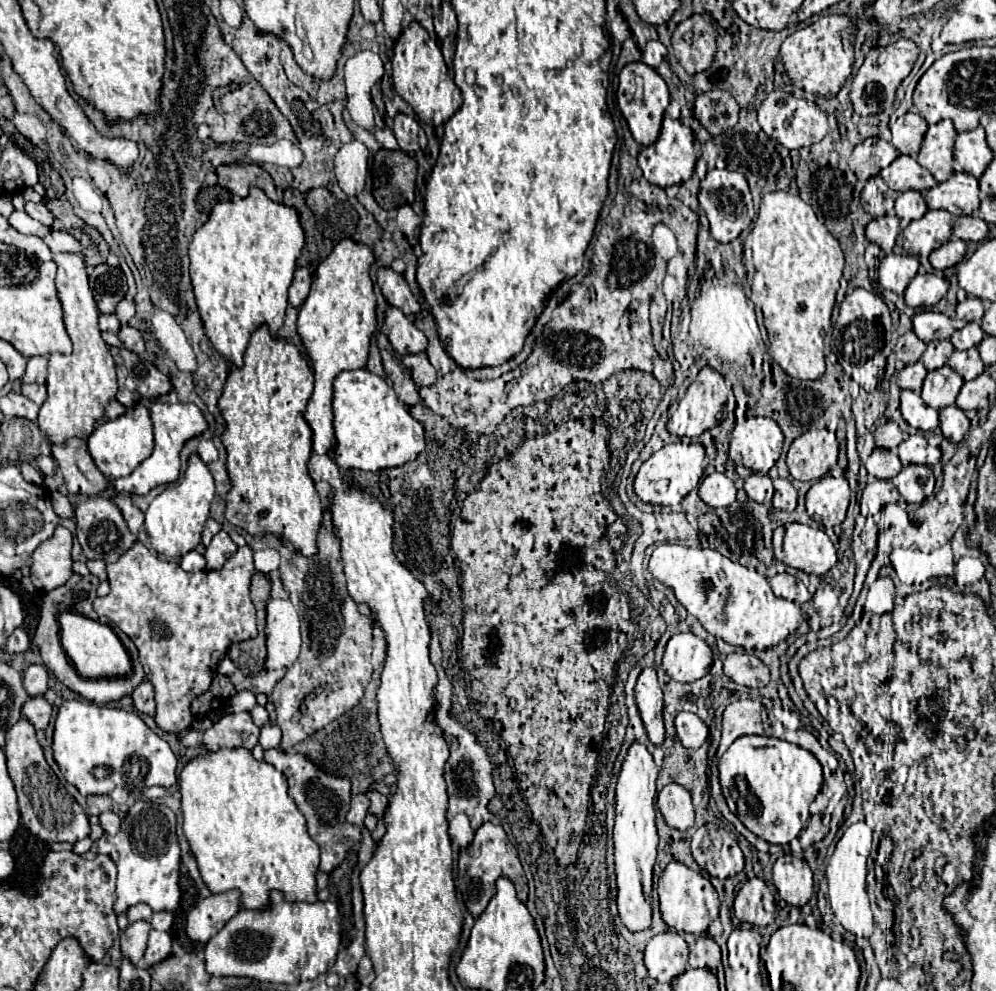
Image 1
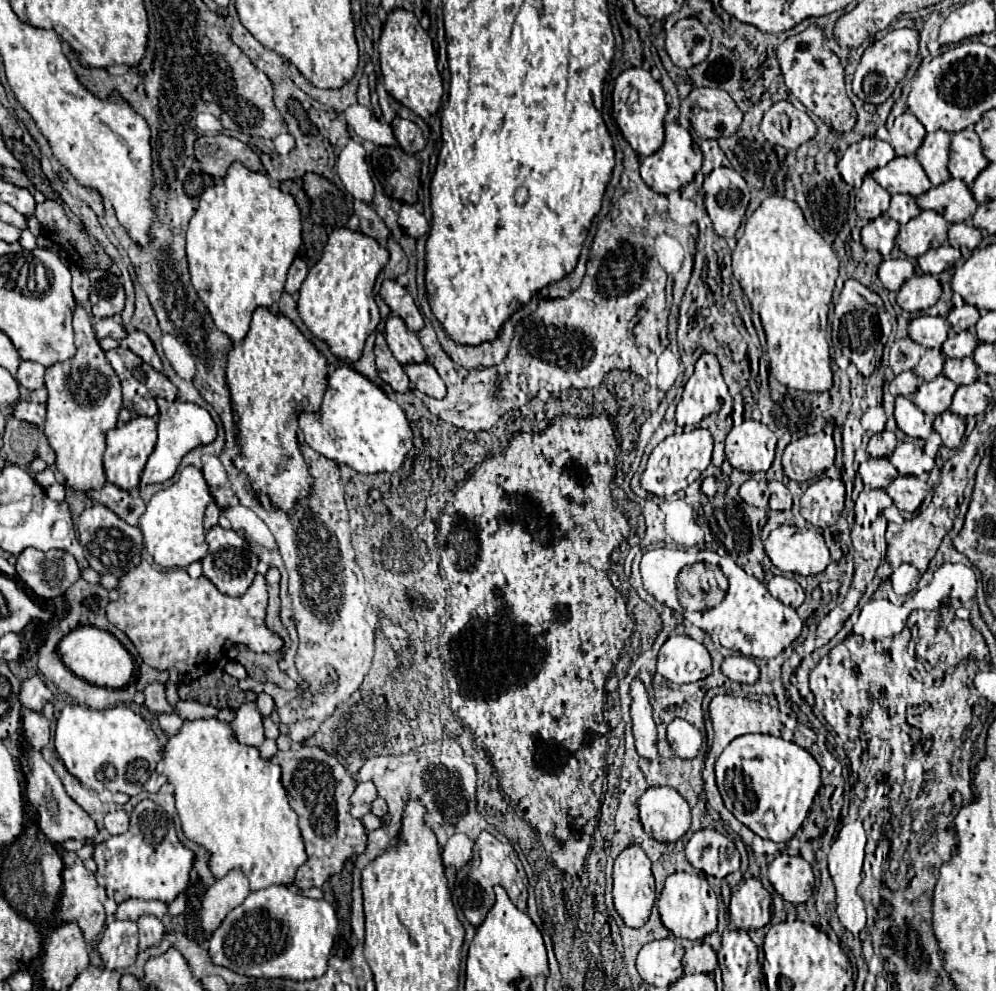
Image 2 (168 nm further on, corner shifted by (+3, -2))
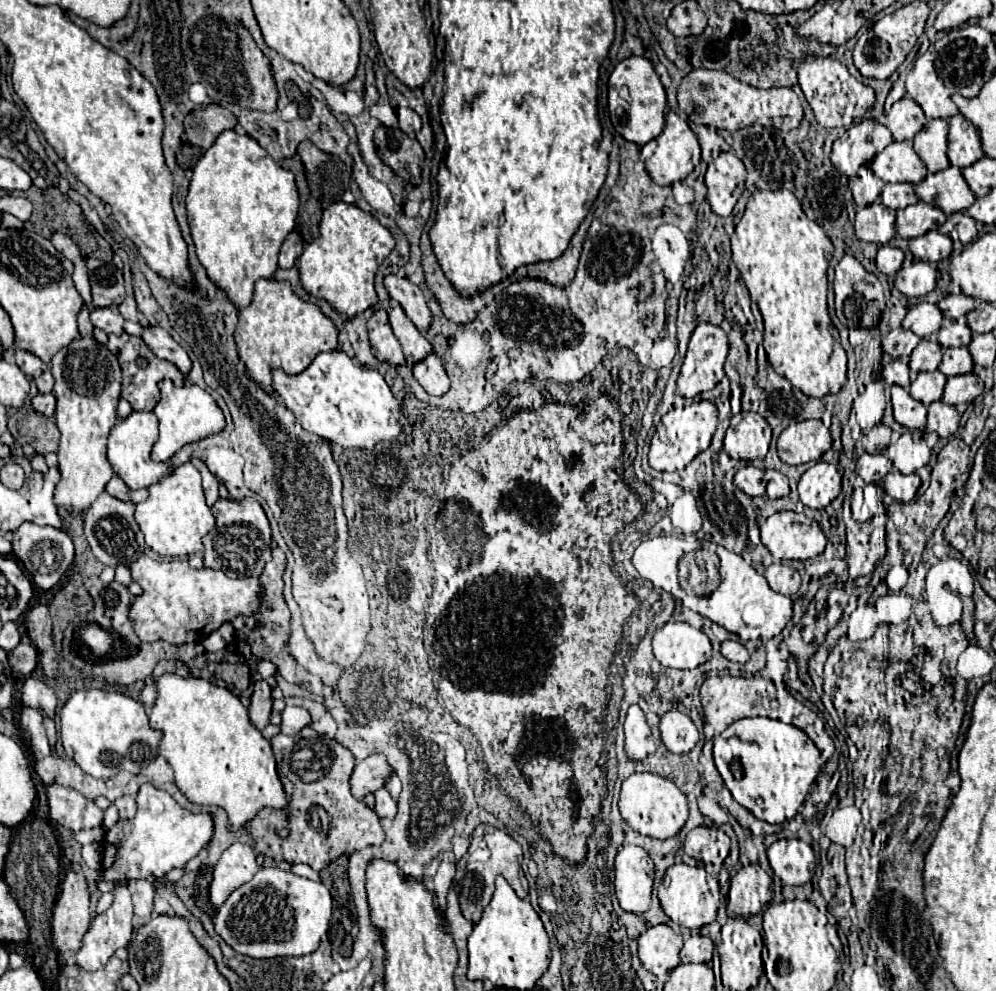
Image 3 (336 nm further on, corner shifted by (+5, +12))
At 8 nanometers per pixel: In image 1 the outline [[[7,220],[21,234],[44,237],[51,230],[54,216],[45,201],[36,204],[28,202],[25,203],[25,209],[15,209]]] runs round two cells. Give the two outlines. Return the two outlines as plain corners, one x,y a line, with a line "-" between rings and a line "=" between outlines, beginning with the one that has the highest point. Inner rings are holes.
45,201
36,204
34,202
25,203
25,212
34,220
41,222
43,226
51,227
54,222
54,216
46,207
=
15,209
7,220
9,220
10,225
12,225
21,234
44,237
48,234
48,231
51,230
51,227
43,226
41,222
34,220
31,216
28,216
25,209

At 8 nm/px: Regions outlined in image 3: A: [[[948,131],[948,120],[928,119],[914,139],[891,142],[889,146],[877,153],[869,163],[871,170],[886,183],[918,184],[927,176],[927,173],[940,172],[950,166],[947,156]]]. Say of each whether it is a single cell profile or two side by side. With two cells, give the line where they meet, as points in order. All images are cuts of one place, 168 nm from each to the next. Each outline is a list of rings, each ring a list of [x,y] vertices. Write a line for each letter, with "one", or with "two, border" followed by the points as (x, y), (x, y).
A: two, border (914, 139), (913, 149), (928, 172)

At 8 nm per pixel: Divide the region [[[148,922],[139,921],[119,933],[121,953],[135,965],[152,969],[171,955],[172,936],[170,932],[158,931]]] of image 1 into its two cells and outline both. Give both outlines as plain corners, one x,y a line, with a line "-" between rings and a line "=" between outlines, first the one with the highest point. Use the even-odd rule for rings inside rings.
139,921
119,933
121,953
135,965
140,965
148,945
149,934
153,927
148,922
=
151,929
146,953
144,953
140,966
144,967
144,969
152,969
154,965
169,958
172,941
170,932

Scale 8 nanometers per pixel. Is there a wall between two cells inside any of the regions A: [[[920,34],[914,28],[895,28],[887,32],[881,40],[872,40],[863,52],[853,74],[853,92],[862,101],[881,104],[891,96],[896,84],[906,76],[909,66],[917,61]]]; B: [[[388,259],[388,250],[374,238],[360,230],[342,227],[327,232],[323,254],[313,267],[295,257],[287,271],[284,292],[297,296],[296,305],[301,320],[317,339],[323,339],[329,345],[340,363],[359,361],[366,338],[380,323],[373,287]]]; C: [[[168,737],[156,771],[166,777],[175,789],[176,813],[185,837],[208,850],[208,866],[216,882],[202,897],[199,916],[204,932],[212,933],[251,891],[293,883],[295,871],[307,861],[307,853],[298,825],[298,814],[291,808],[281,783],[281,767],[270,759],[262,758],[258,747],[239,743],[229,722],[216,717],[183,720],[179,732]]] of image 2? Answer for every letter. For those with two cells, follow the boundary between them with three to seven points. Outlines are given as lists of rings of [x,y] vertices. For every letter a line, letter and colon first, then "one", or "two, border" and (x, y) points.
A: one
B: two, border (308, 267), (306, 276), (298, 288), (297, 295)
C: two, border (216, 879), (225, 875), (231, 869), (239, 868), (247, 876), (249, 887), (252, 890)

